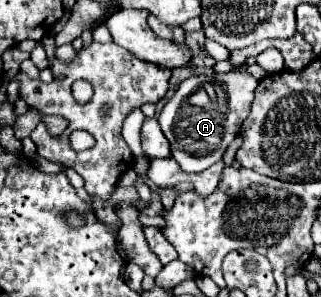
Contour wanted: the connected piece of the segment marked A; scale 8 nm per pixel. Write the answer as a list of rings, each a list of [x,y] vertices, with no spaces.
[[[231,71],[195,75],[177,87],[175,95],[165,103],[157,121],[171,143],[173,159],[185,173],[201,173],[223,157],[229,143],[237,137],[239,127],[249,115],[253,91],[257,85],[259,81],[249,73]]]

